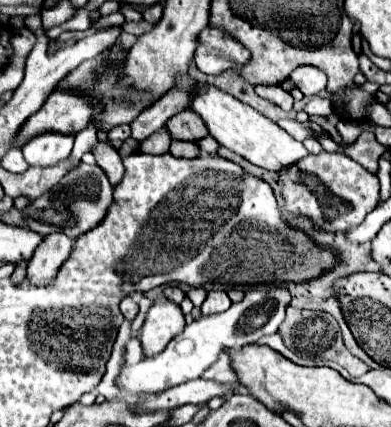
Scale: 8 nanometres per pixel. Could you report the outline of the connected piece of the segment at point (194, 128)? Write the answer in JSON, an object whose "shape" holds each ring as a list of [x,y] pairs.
{"shape":[[[185,109],[177,117],[171,117],[167,129],[173,139],[181,141],[201,141],[203,137],[209,135],[209,129],[203,123],[203,119],[191,109]]]}

